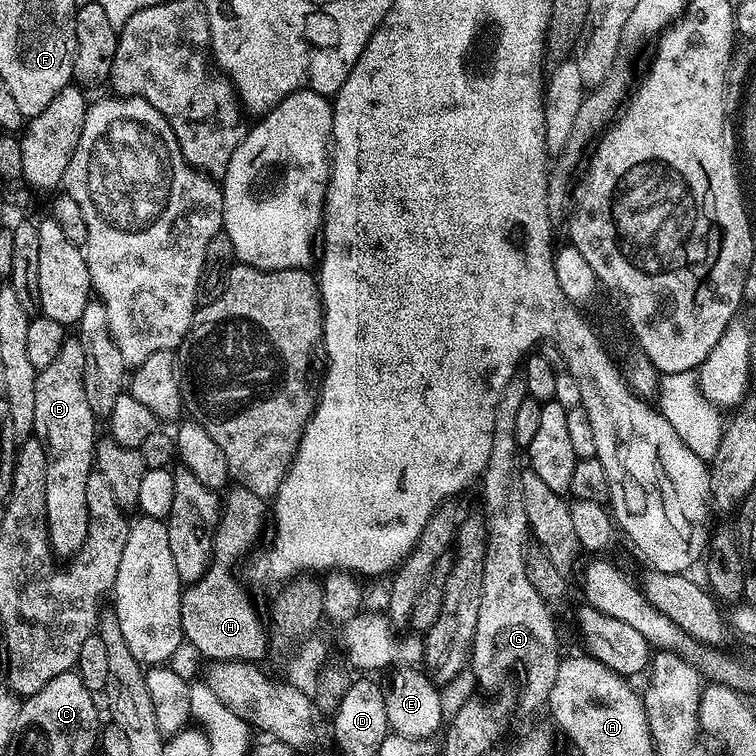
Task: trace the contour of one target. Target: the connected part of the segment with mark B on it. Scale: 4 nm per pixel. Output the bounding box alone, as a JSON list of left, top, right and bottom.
[34,338,98,557]

